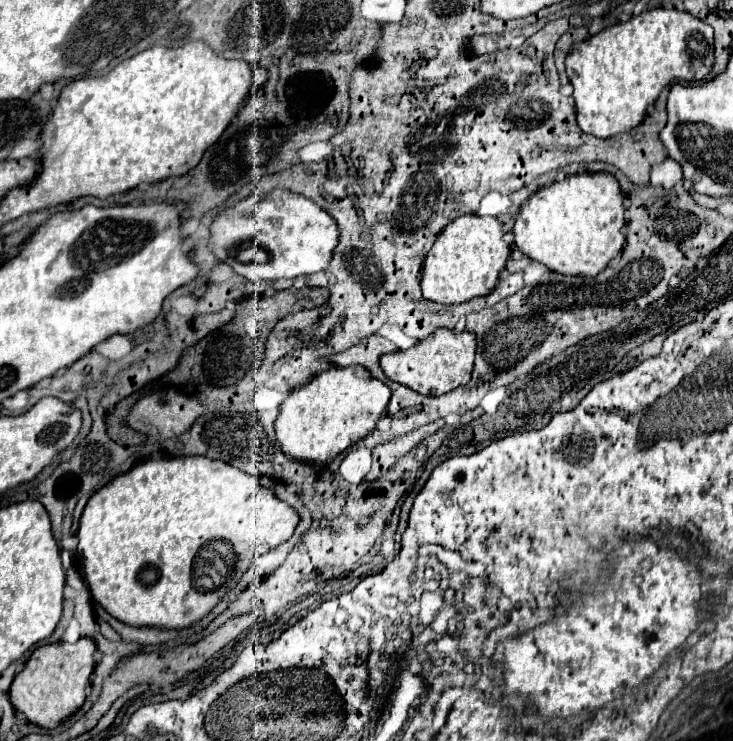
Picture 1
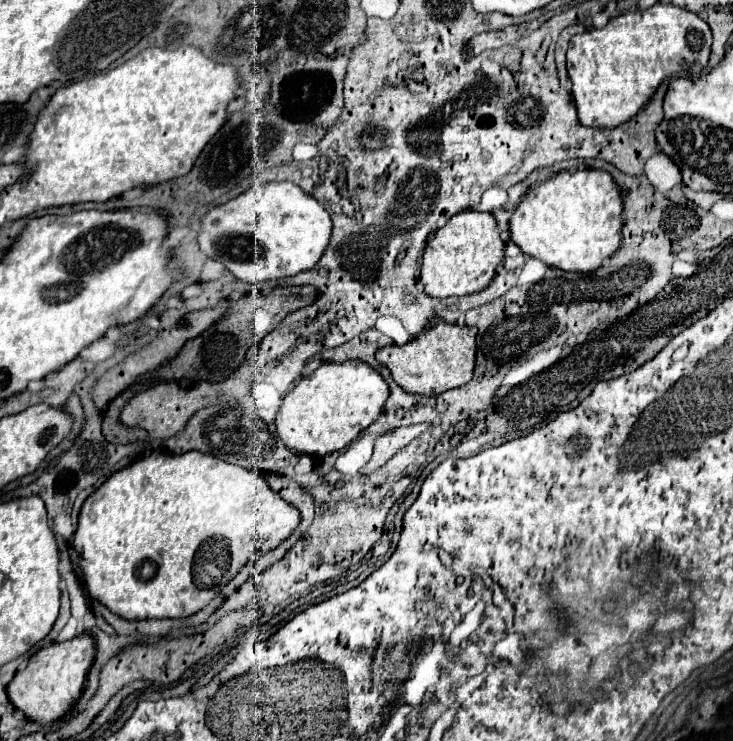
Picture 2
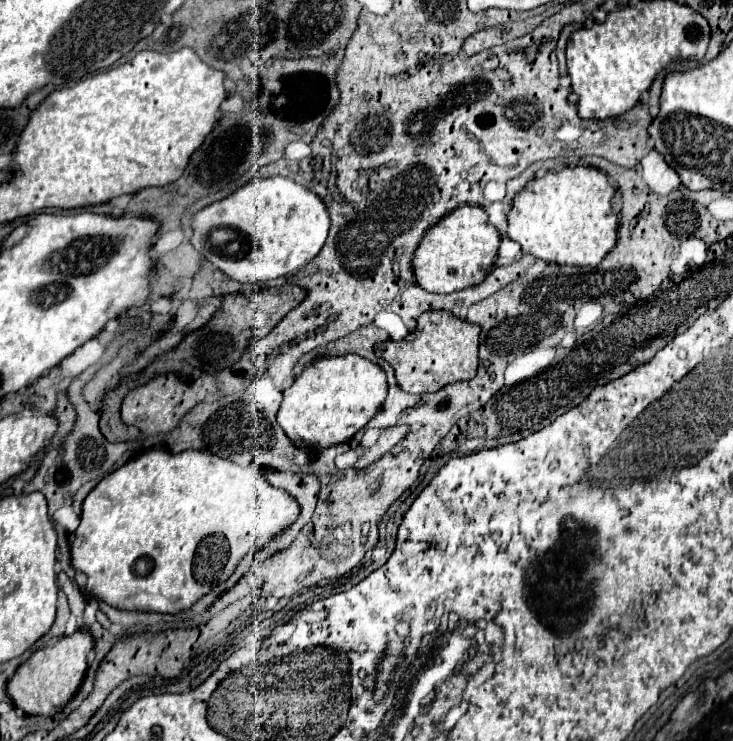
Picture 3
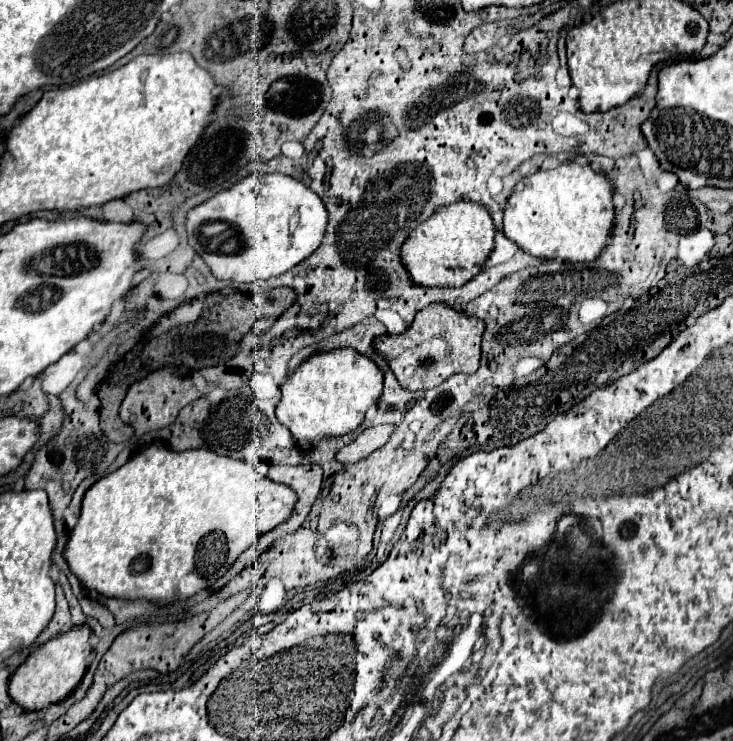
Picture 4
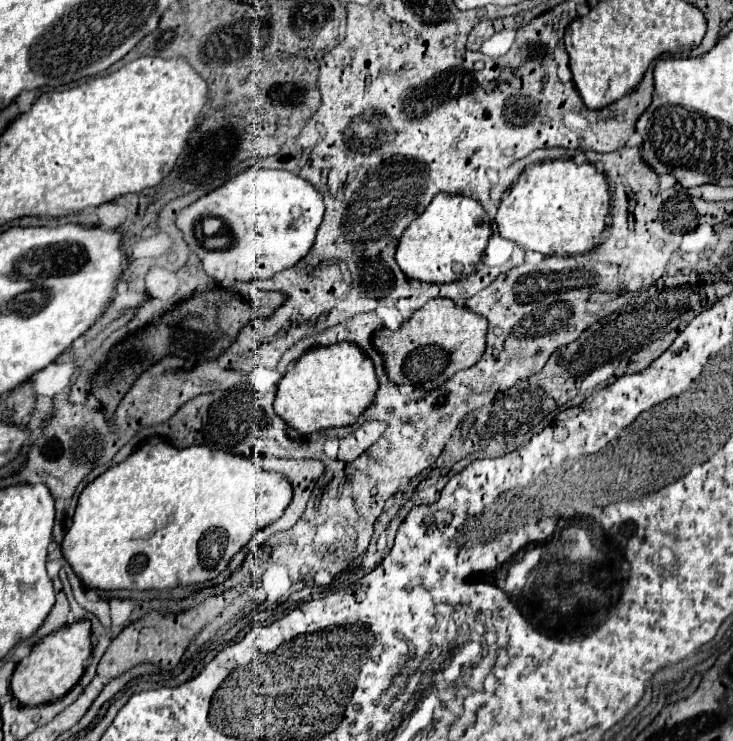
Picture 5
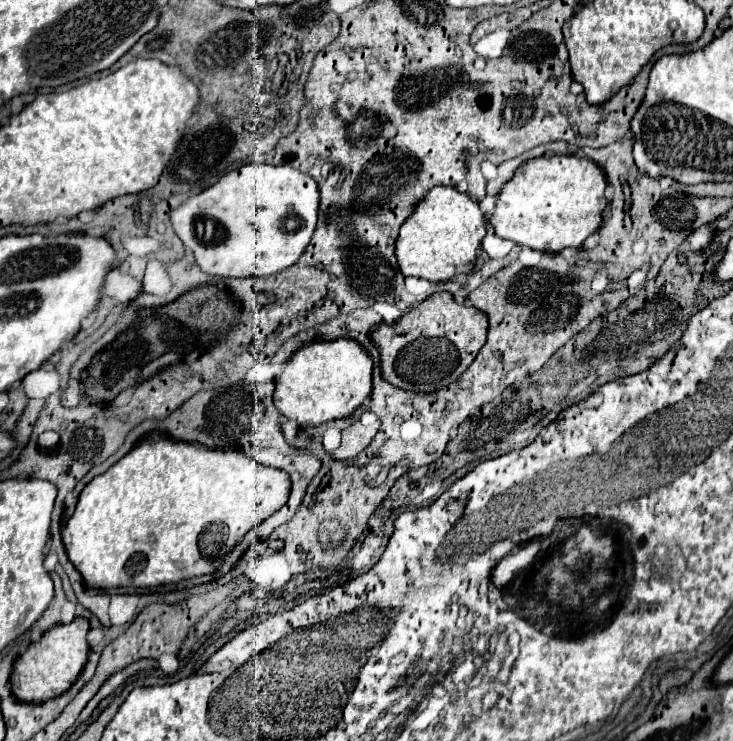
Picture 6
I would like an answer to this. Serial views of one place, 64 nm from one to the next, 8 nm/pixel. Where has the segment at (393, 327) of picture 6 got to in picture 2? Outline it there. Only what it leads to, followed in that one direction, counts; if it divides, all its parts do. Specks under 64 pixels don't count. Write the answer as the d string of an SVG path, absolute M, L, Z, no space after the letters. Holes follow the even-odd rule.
M432 320L420 336L414 336L404 346L388 346L376 352L380 364L388 366L396 384L418 396L438 396L450 388L464 386L472 380L476 360L476 328L448 324L444 320Z

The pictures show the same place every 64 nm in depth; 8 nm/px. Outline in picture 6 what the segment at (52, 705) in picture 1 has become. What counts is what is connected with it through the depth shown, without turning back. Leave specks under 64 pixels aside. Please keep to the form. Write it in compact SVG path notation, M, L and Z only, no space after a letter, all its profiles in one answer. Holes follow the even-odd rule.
M76 618L70 624L58 624L42 634L40 640L32 642L24 654L20 654L14 662L12 674L10 674L10 686L18 700L22 702L46 702L50 698L56 698L64 694L72 682L78 678L86 664L88 656L88 620Z

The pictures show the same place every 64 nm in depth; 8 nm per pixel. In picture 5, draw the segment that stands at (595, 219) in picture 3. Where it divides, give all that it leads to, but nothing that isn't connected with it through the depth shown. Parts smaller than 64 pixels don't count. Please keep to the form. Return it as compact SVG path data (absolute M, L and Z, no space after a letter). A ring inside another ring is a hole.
M558 158L528 166L502 196L494 222L502 238L520 244L524 250L542 252L546 256L562 256L562 254L576 256L586 254L596 246L594 236L602 234L602 230L606 228L608 210L610 210L610 194L604 174L598 172L596 166L590 162L578 164L570 158Z

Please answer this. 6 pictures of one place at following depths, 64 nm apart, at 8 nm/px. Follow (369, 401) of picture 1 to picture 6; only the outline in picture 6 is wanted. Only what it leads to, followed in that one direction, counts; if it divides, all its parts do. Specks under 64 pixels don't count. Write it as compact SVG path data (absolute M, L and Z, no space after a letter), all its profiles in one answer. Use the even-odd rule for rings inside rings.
M340 338L340 340L312 340L304 344L300 350L292 354L292 358L284 364L282 374L276 378L274 390L274 406L290 420L296 420L300 428L320 426L328 420L346 418L352 414L372 392L372 358L368 352L356 344L356 340Z

